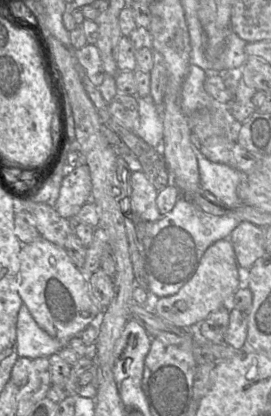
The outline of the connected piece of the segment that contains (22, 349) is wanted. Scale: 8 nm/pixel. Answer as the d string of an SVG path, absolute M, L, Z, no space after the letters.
M24 304L17 315L16 341L18 356L29 359L49 358L68 344L59 342L41 329Z

